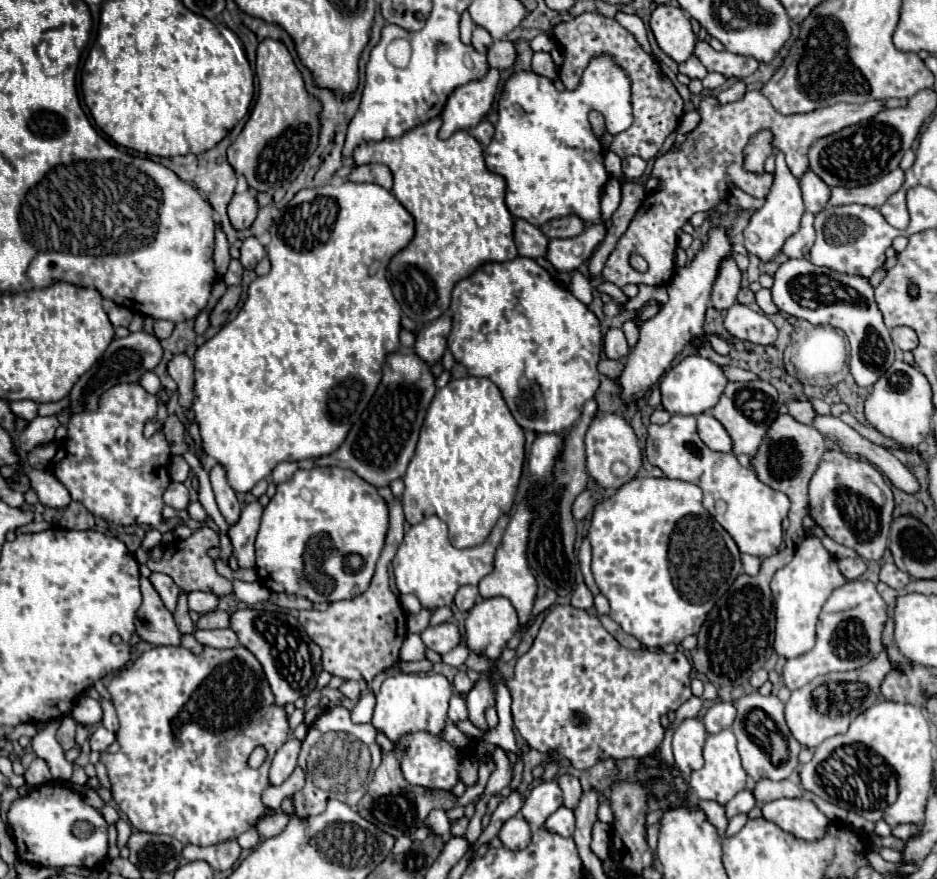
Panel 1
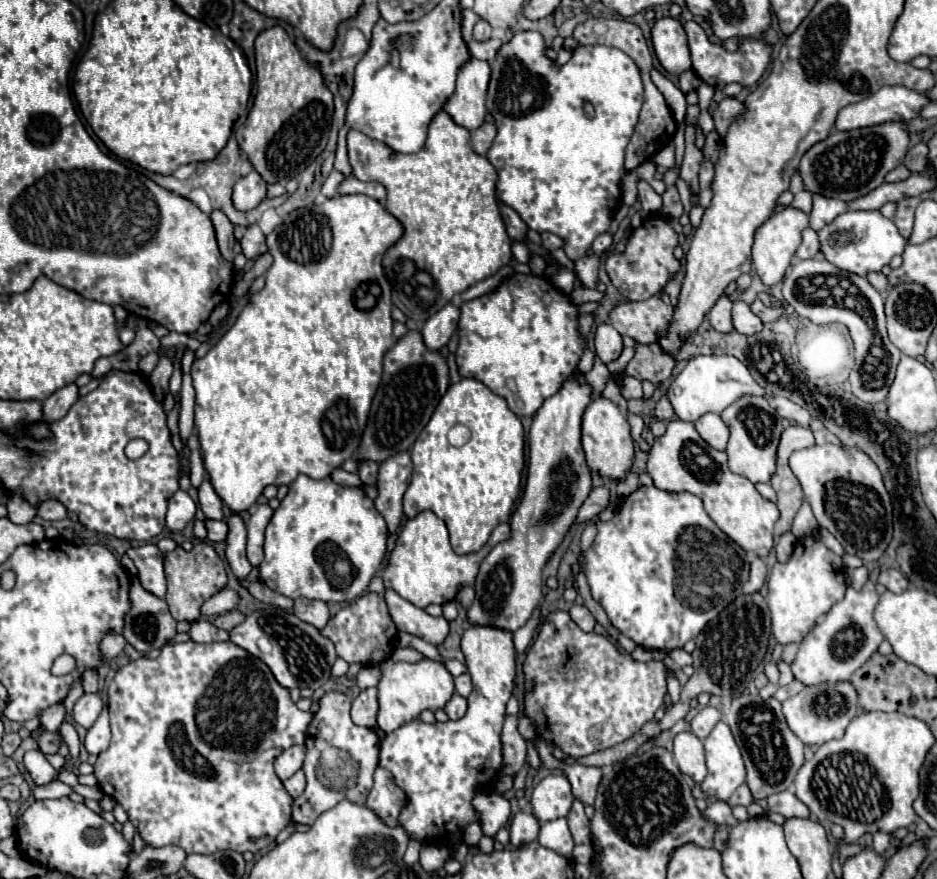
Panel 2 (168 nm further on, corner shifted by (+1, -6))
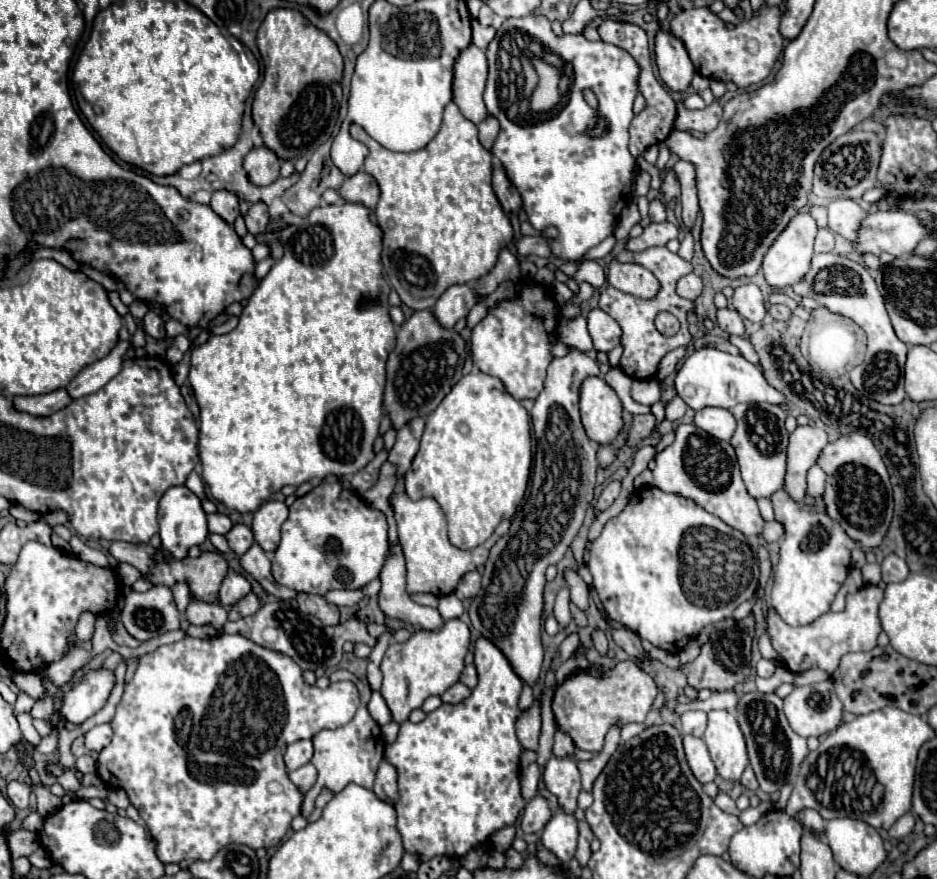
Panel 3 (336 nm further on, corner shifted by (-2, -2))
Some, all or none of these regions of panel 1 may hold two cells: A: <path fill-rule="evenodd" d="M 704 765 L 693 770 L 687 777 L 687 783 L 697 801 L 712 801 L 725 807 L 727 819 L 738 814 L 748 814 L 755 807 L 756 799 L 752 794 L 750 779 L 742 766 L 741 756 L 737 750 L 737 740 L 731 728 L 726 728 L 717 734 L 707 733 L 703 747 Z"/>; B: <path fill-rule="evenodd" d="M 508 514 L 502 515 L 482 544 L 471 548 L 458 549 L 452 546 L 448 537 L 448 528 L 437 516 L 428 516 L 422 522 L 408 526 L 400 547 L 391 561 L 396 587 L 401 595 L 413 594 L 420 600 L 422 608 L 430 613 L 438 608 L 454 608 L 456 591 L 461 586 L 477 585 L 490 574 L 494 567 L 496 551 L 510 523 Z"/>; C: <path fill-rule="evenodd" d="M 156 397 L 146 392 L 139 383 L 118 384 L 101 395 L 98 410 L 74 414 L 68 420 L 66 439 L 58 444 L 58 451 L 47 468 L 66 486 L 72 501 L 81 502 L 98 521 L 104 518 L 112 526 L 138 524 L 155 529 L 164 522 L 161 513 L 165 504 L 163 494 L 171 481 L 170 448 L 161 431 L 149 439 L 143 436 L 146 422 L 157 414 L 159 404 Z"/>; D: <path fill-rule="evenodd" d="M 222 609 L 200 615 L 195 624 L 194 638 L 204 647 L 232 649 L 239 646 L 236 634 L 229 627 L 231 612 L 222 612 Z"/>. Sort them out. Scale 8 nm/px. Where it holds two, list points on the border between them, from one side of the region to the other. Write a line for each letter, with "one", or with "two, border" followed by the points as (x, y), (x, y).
A: two, border (748, 784), (736, 795), (725, 807)
B: one
C: one
D: two, border (228, 627), (211, 629), (195, 629)

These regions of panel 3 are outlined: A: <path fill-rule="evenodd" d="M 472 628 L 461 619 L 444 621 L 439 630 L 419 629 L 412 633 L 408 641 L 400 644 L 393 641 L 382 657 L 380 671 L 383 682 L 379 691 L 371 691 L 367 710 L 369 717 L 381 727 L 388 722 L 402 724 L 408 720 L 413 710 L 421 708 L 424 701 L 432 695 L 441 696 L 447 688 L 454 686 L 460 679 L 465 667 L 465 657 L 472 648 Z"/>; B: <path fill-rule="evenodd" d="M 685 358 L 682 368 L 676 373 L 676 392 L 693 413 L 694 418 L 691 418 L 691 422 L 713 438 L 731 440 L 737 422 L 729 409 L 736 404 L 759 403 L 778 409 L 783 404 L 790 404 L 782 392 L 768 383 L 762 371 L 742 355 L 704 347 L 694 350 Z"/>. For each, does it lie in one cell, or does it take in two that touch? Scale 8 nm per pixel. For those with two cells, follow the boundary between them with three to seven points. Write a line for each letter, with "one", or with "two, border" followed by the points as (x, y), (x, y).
A: two, border (379, 691), (389, 709), (391, 720)
B: two, border (728, 409), (707, 406), (692, 412)

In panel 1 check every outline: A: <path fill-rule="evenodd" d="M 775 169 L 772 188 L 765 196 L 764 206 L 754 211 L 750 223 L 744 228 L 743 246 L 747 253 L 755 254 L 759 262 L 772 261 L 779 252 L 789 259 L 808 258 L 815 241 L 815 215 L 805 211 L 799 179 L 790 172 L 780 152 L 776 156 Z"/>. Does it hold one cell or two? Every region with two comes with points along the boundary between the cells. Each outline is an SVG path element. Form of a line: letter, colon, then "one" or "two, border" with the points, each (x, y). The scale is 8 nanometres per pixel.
A: two, border (805, 211), (801, 215), (798, 228), (783, 243), (781, 251)

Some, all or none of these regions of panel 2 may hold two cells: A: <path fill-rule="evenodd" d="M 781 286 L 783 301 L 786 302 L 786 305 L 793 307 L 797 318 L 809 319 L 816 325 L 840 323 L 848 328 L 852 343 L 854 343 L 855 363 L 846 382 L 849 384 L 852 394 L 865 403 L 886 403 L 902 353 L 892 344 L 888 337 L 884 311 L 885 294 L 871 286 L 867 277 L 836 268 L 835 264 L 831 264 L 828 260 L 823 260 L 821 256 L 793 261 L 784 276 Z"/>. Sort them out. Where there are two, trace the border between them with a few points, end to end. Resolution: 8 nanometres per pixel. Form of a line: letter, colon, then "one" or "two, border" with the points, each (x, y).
A: one

